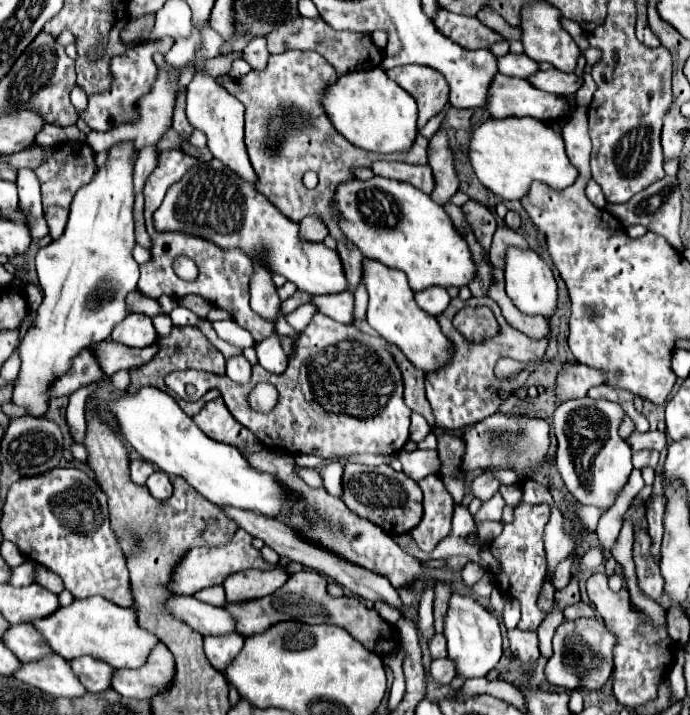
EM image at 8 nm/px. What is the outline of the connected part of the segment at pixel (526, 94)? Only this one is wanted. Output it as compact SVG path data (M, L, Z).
M503 74L491 80L485 108L493 118L531 116L537 120L557 120L569 112L569 104L563 96L541 92L523 78Z

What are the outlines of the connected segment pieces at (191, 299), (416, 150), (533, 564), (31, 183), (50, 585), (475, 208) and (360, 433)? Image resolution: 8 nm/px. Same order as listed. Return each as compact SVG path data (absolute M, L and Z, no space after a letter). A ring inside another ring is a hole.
M197 294L183 296L183 298L179 300L179 304L185 306L185 308L189 308L191 312L195 312L199 318L207 318L207 314L209 314L209 310L211 310L211 304L209 304L207 300L203 300L201 296L197 296Z
M419 134L409 150L385 156L385 160L399 160L399 162L409 162L409 164L427 164L427 142L429 140Z
M521 504L515 508L515 518L509 524L503 524L503 532L489 542L489 550L499 564L499 572L495 574L495 586L519 600L521 604L521 620L517 624L519 630L537 630L539 624L547 618L547 614L537 606L541 596L545 578L547 578L547 554L543 546L543 532L549 522L549 506L547 504Z
M29 168L19 170L17 188L19 188L19 200L21 200L23 212L33 218L41 218L43 216L41 194L39 194L39 180L37 180L35 172Z
M39 564L35 566L35 582L41 584L41 586L45 586L47 590L51 590L51 592L55 592L55 594L59 594L59 592L63 590L61 578L59 578L55 572L51 572L49 568L39 566Z
M469 200L467 204L461 206L463 210L463 216L465 220L469 222L477 242L483 246L483 252L485 252L485 258L489 258L489 246L491 246L491 238L493 238L493 232L497 228L497 218L479 202L475 200Z
M317 312L309 326L293 338L293 354L289 366L283 374L271 374L261 364L253 364L253 376L249 384L237 384L229 376L213 376L201 370L183 370L171 372L165 378L165 384L183 400L199 400L207 390L217 388L233 414L233 418L251 430L265 448L287 450L289 454L317 454L317 456L335 456L335 454L397 454L409 440L409 416L411 410L403 402L403 380L401 372L387 352L387 342L381 336L369 336L357 330L353 324L341 324L333 318ZM257 382L269 382L279 392L279 402L269 414L251 412L249 406L243 406L247 392ZM333 410L367 410L365 414L355 416L353 412L333 412Z

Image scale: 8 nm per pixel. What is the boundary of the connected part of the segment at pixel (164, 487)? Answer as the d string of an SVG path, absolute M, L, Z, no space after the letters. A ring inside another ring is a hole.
M161 470L153 472L147 480L147 488L151 492L151 496L155 496L157 500L167 500L173 494L173 484L169 480L169 476Z

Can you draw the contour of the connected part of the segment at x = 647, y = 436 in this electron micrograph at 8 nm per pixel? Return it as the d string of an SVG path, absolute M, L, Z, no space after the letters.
M633 432L629 436L629 446L633 452L637 450L663 450L667 440L665 440L665 434L663 432L645 432L645 434L639 434L639 432Z

